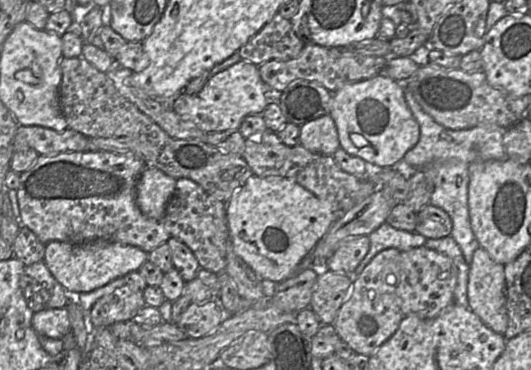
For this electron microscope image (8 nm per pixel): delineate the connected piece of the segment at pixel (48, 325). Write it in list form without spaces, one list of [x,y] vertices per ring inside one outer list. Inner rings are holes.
[[[66,307],[34,312],[32,327],[39,336],[63,339],[71,333],[71,322]]]

